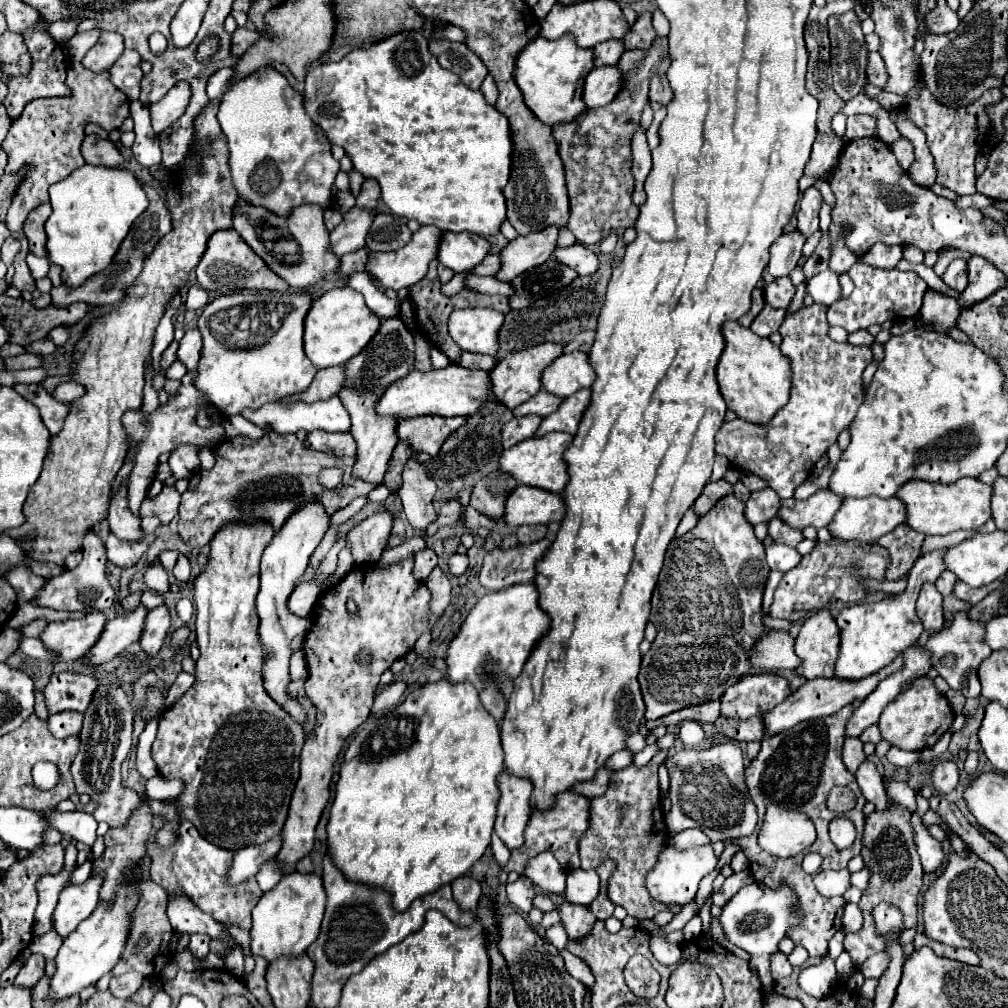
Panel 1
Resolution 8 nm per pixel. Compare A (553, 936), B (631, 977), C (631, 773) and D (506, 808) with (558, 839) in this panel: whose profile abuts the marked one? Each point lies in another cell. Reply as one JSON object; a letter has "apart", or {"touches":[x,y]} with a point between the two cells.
{"A":"apart","B":"apart","C":{"touches":[583,833]},"D":{"touches":[523,833]}}

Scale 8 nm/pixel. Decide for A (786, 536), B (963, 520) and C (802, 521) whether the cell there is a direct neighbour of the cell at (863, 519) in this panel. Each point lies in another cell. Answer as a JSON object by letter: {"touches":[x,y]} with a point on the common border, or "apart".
{"A":"apart","B":{"touches":[903,505]},"C":{"touches":[835,513]}}

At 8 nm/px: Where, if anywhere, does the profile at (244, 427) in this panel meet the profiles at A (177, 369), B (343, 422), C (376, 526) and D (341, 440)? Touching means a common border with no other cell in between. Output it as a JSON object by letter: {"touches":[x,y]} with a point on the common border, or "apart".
{"A":"apart","B":{"touches":[254,423]},"C":"apart","D":"apart"}

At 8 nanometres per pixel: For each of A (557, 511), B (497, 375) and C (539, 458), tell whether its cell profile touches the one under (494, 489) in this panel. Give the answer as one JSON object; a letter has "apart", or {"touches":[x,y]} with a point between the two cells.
{"A":{"touches":[507,498]},"B":"apart","C":{"touches":[510,475]}}

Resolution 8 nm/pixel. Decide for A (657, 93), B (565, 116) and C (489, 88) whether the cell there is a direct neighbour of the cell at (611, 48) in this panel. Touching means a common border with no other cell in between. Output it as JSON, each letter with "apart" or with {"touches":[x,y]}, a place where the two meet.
{"A":"apart","B":{"touches":[593,57]},"C":"apart"}

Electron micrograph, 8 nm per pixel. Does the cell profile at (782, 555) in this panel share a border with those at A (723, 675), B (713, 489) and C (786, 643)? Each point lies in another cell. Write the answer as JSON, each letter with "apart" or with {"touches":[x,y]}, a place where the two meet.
{"A":{"touches":[766,559]},"B":"apart","C":"apart"}

